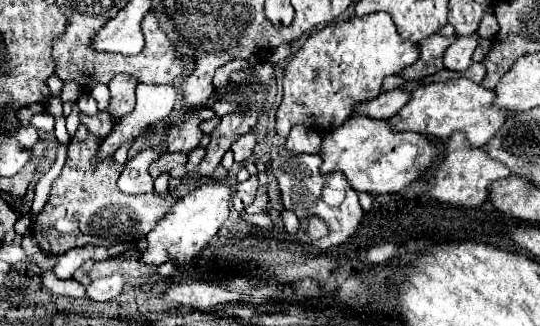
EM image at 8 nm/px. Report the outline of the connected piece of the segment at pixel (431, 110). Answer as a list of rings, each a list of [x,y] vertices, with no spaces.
[[[453,77],[445,83],[429,83],[413,91],[411,101],[395,115],[397,131],[417,131],[427,137],[445,139],[453,131],[463,131],[473,147],[485,147],[507,119],[507,111],[493,105],[495,91],[485,89],[465,77]]]

